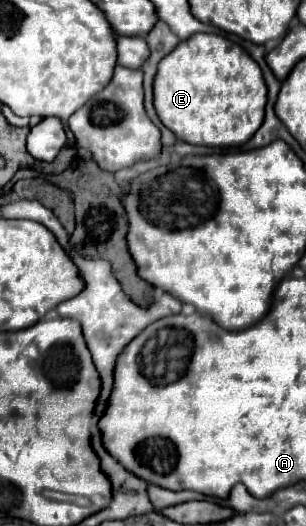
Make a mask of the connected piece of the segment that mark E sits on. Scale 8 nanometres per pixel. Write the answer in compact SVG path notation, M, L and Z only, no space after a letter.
M195 33L181 41L169 55L159 61L153 83L153 105L161 123L175 133L177 139L191 145L209 147L237 147L247 143L263 123L267 103L267 85L261 75L261 67L253 63L237 43L213 33Z

